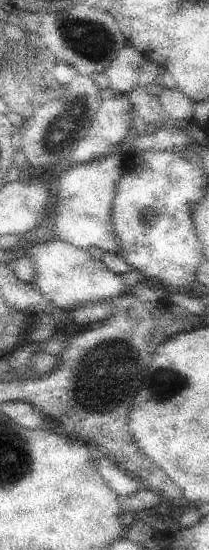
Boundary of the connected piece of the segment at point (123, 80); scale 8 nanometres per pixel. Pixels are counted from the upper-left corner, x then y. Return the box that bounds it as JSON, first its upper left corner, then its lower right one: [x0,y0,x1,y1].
[105,43,145,95]

